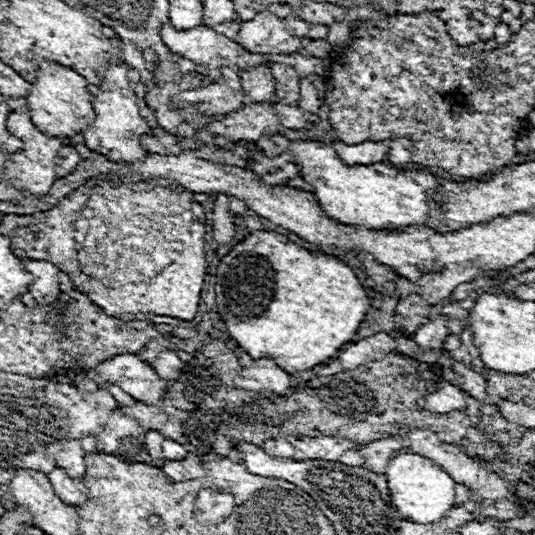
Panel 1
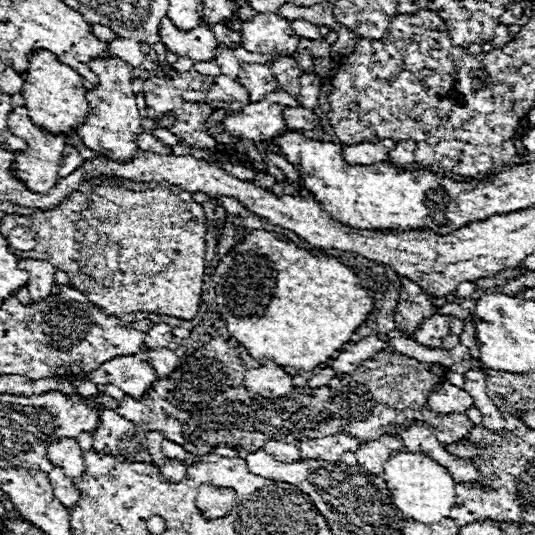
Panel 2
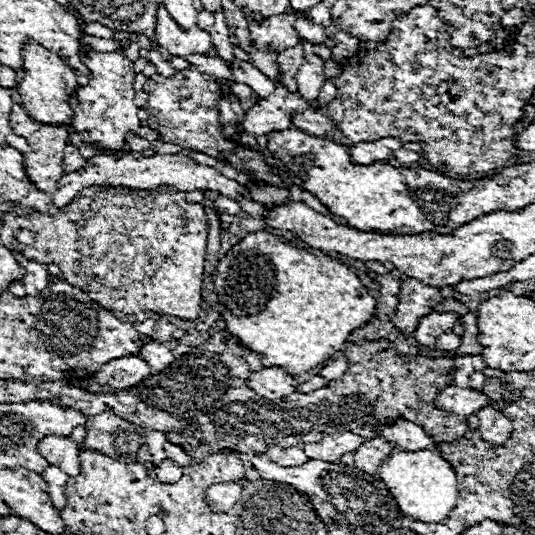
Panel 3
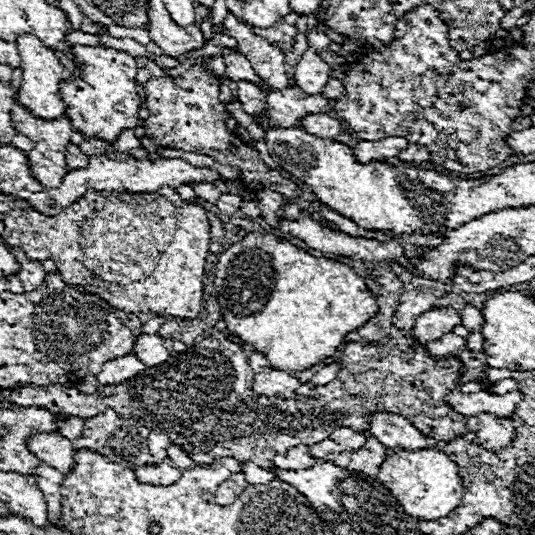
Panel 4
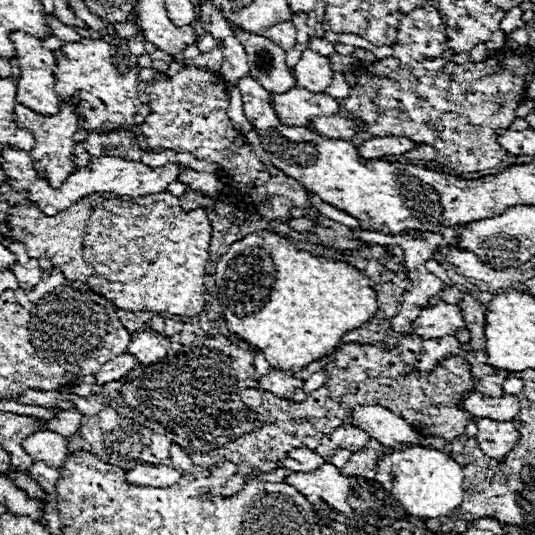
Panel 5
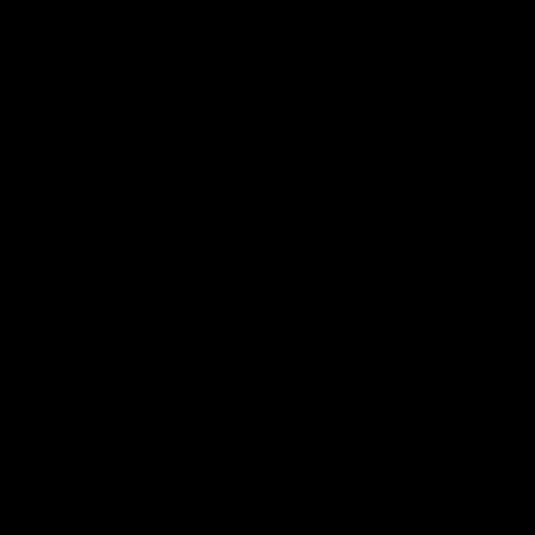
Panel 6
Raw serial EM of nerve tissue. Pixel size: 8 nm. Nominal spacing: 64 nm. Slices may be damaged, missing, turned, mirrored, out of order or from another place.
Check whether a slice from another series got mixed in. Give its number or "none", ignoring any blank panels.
none

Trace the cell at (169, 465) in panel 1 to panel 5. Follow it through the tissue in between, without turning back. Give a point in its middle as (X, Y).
(143, 476)

